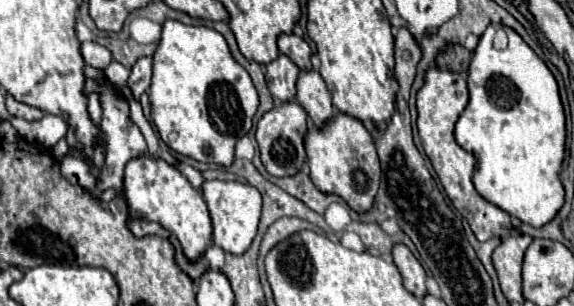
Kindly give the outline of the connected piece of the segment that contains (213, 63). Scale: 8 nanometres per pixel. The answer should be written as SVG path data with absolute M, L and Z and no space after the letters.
M166 20L162 26L162 38L154 54L154 74L150 86L152 120L160 138L180 156L194 158L198 162L230 166L234 162L234 146L252 128L252 118L258 110L258 92L250 82L250 76L232 58L230 48L222 34L206 26L186 26L176 20Z

